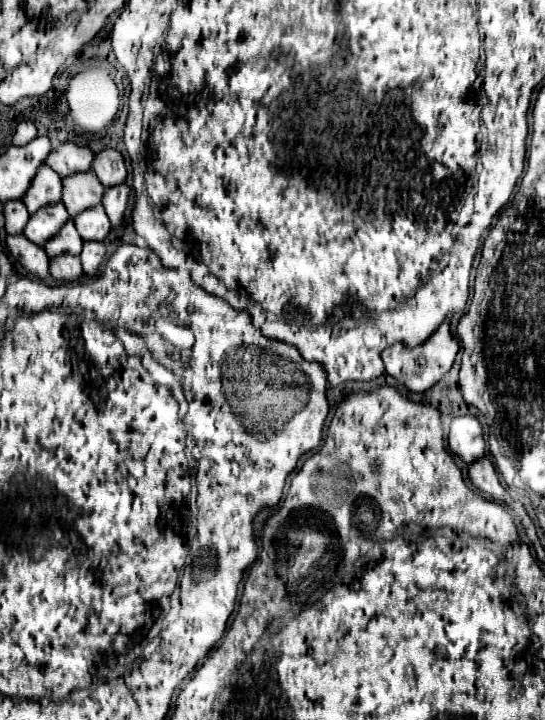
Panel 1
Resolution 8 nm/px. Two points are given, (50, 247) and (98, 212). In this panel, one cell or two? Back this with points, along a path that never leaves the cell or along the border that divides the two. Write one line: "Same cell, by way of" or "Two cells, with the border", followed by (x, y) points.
Two cells, with the border (72, 219), (74, 225), (76, 226), (76, 229), (78, 230), (78, 233), (80, 234), (80, 237), (82, 237), (82, 239), (85, 242)

